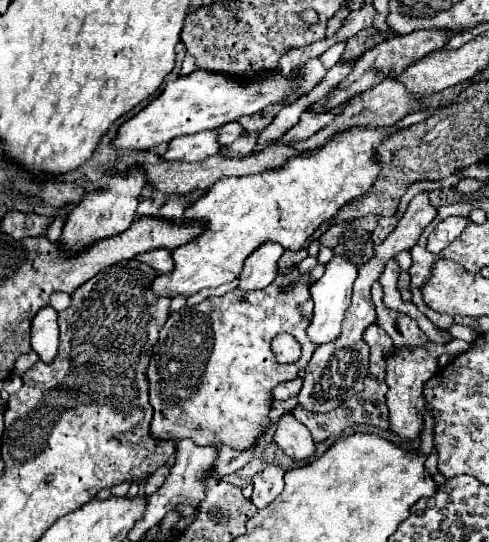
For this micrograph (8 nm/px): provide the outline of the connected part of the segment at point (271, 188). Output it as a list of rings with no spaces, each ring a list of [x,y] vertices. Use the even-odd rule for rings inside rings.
[[[350,127],[346,131],[334,133],[322,147],[312,149],[312,153],[290,157],[282,167],[266,169],[262,173],[254,173],[248,177],[224,177],[216,181],[210,191],[200,197],[194,205],[190,205],[184,213],[184,219],[200,219],[206,223],[206,231],[196,241],[190,241],[186,245],[180,245],[172,251],[174,257],[174,271],[168,275],[158,275],[154,279],[154,293],[158,295],[184,295],[190,297],[198,293],[204,287],[218,287],[222,283],[232,281],[240,269],[244,259],[262,243],[266,241],[278,241],[284,249],[300,249],[320,227],[320,223],[334,217],[340,207],[344,207],[348,201],[362,197],[380,175],[382,163],[376,159],[376,149],[380,143],[390,139],[392,135],[400,133],[398,127]]]

